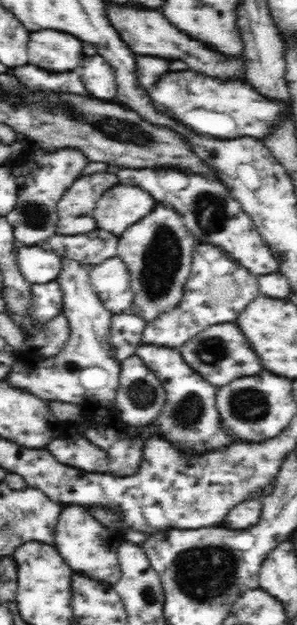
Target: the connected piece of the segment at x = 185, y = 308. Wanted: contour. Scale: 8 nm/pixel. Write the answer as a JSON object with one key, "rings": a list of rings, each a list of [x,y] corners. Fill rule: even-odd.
{"rings":[[[197,244],[191,259],[191,273],[186,279],[183,299],[179,306],[149,322],[143,330],[139,345],[153,344],[179,349],[192,337],[210,325],[235,322],[239,313],[251,304],[261,293],[258,277],[231,259],[220,247],[211,244]]]}

